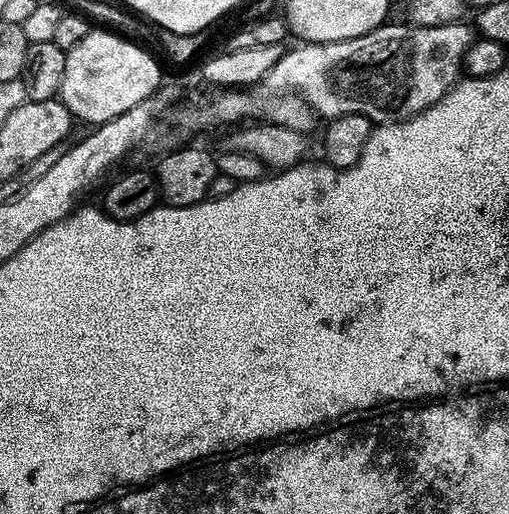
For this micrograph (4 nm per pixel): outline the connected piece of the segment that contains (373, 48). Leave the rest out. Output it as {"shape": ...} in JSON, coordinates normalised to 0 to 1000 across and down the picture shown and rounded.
{"shape":[[[904,43],[864,53],[821,53],[788,47],[756,47],[719,70],[662,82],[601,82],[582,91],[560,95],[558,107],[538,125],[523,154],[523,167],[534,179],[564,179],[583,185],[607,212],[637,233],[664,226],[719,226],[733,241],[796,237],[815,222],[829,220],[851,206],[868,187],[896,165],[908,144],[912,105],[931,80],[925,49]]]}

